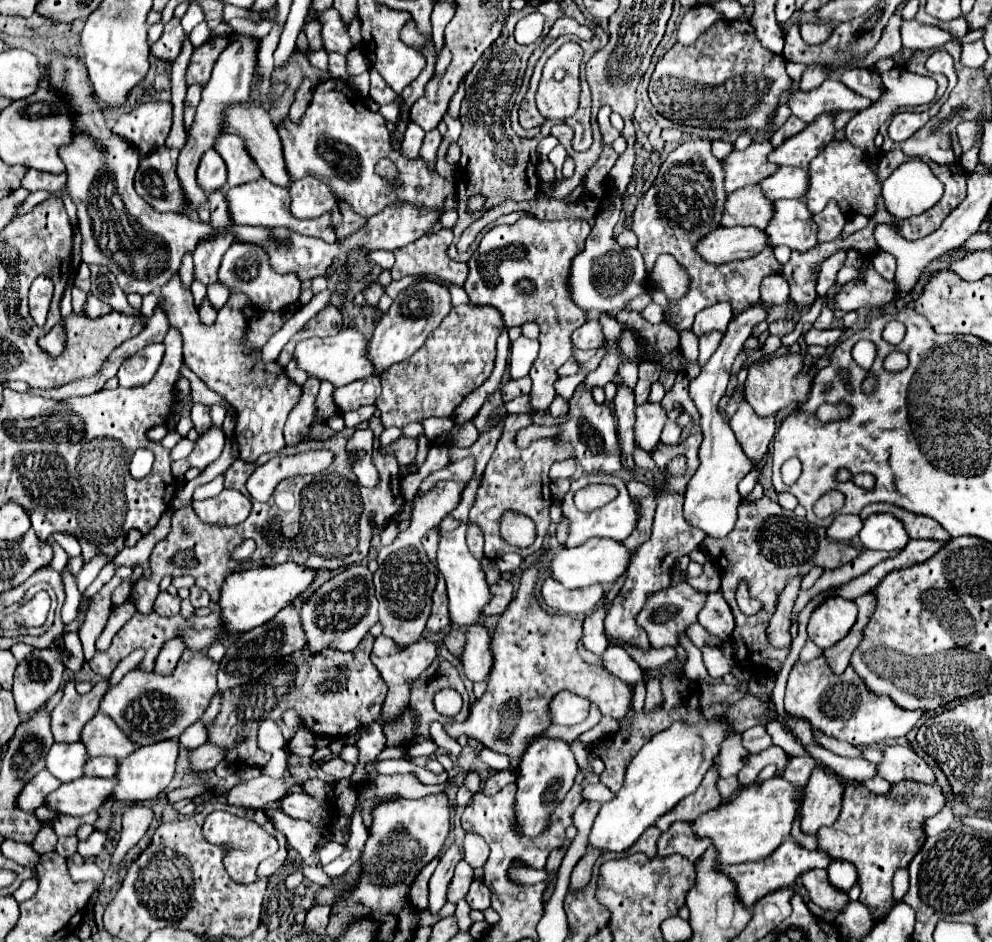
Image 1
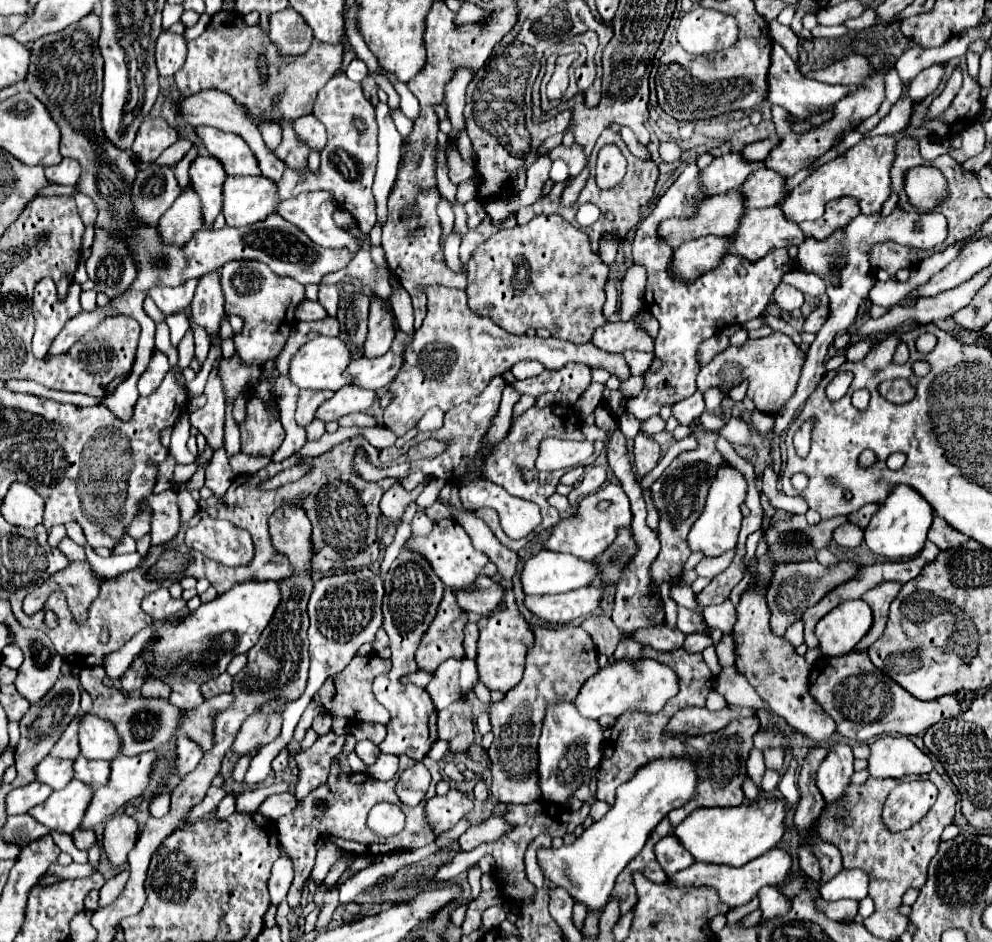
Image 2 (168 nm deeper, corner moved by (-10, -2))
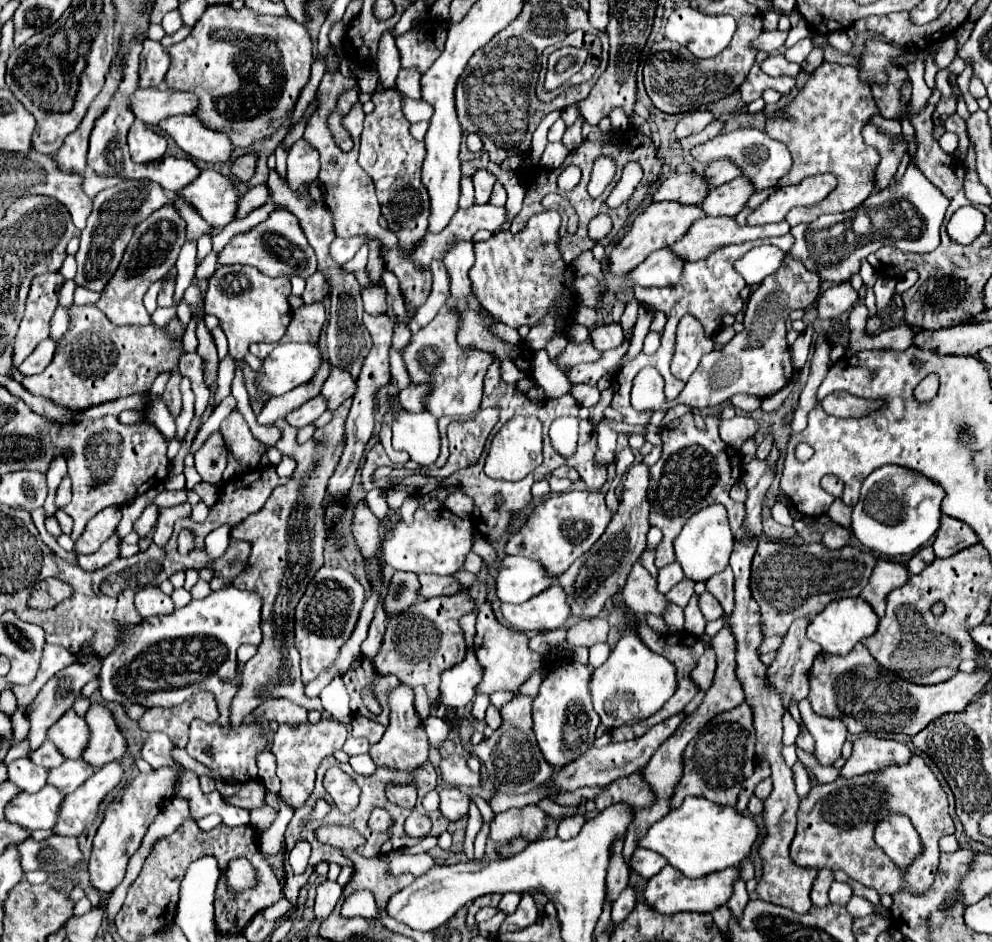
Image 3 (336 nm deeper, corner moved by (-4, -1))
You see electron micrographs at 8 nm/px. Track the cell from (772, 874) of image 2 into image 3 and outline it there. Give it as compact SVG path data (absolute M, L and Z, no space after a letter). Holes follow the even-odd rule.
M666 865L660 873L648 879L644 887L644 899L648 907L652 907L658 913L672 915L672 913L684 913L684 911L698 911L698 913L708 913L720 905L724 905L732 893L732 881L738 879L738 869L728 867L722 869L720 873L710 873L700 879L688 879L682 873L676 873L670 865Z

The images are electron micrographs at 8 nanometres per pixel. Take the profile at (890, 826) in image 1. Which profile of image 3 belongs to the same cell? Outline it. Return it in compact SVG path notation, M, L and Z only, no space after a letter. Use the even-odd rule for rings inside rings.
M914 755L906 765L892 765L886 767L882 771L874 771L874 773L866 773L860 777L852 777L852 779L842 779L838 777L832 783L826 785L812 785L812 791L806 799L800 801L800 809L796 813L798 817L798 829L796 835L792 839L790 845L790 857L804 867L814 867L814 869L842 869L848 877L852 877L854 881L860 881L868 887L874 887L880 895L884 893L896 893L898 889L902 889L904 885L908 889L912 889L912 893L922 893L924 889L928 889L928 885L934 881L934 873L936 873L936 861L938 861L938 841L944 835L952 835L954 833L954 821L948 813L948 799L944 789L940 787L936 775L932 773L932 769L924 763L924 759L920 755ZM906 785L912 785L912 825L916 827L922 843L924 843L924 853L920 859L916 859L904 875L900 875L900 869L896 867L895 863L876 845L874 841L874 829L878 825L878 821L888 815L888 813L900 813L902 809L902 801L910 797L910 791Z

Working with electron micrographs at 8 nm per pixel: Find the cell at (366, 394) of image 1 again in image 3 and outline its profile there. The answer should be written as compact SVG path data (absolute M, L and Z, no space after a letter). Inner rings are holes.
M318 395L318 397L314 397L312 401L306 401L306 403L304 403L304 405L300 405L298 409L290 411L290 413L284 417L284 421L286 421L288 425L292 425L292 427L300 429L300 427L304 427L304 425L312 423L314 419L318 419L324 411L326 411L324 399Z

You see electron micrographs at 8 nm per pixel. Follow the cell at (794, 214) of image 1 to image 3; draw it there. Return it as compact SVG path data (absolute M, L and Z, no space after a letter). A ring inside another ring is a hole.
M702 217L698 221L694 221L690 225L690 229L684 233L682 239L678 239L676 243L668 245L668 249L678 255L684 263L688 261L698 261L698 259L704 259L708 257L710 253L714 253L716 249L720 247L726 247L726 245L734 245L734 243L742 243L742 241L748 241L748 239L764 239L764 237L778 237L778 235L786 235L790 231L790 225L786 221L780 221L780 223L770 223L770 225L762 225L762 227L738 227L734 219L730 217Z

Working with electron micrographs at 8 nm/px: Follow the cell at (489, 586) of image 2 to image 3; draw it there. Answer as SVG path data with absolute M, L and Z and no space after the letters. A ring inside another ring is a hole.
M420 573L418 581L420 581L418 595L424 597L424 599L446 595L446 593L456 593L456 591L462 589L462 585L456 579L452 579L452 577L438 577L438 575Z

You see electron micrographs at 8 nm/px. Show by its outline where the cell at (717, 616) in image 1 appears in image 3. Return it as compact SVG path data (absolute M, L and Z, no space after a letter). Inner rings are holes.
M710 593L700 595L698 605L700 605L700 611L702 611L702 615L704 615L704 619L706 619L706 621L714 621L714 619L722 617L722 613L724 613L724 611L722 611L722 607L720 607L720 603L716 601L716 597L714 597L714 595L710 595Z

